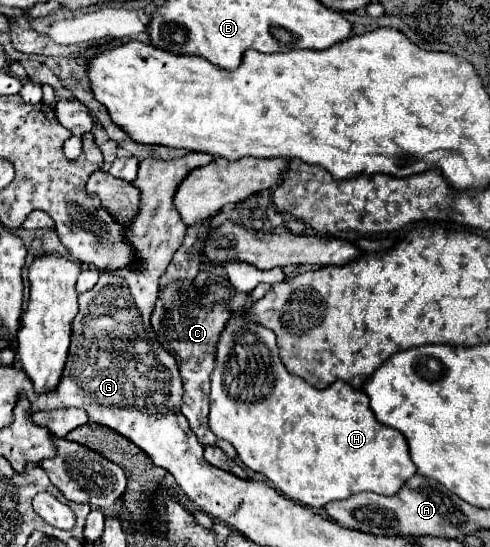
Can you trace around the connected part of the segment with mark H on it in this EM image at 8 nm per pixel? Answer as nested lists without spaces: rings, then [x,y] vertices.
[[[240,315],[228,321],[218,345],[210,391],[210,429],[218,439],[226,439],[234,445],[246,467],[266,475],[286,497],[314,509],[364,491],[396,495],[400,487],[416,475],[406,437],[398,429],[382,425],[376,419],[364,391],[354,389],[346,381],[336,381],[322,391],[304,383],[282,365],[276,349],[276,335],[262,325],[248,323]]]

